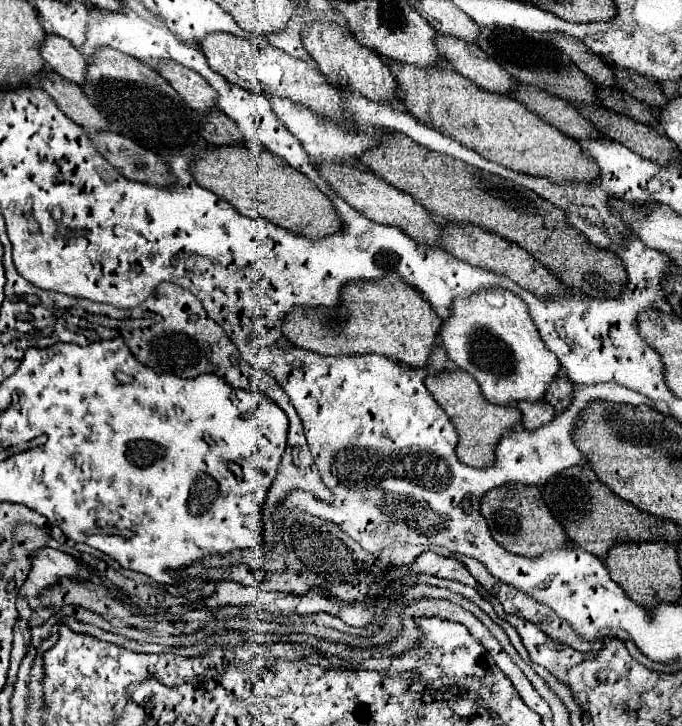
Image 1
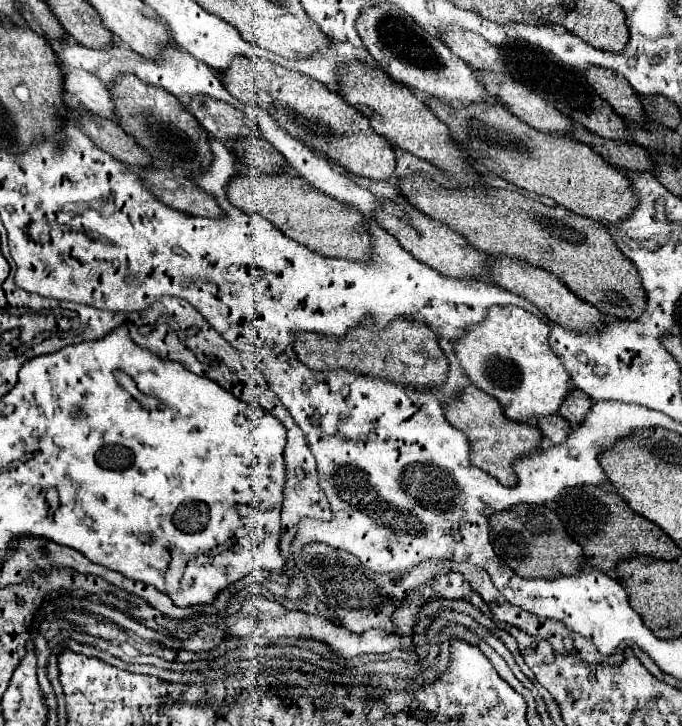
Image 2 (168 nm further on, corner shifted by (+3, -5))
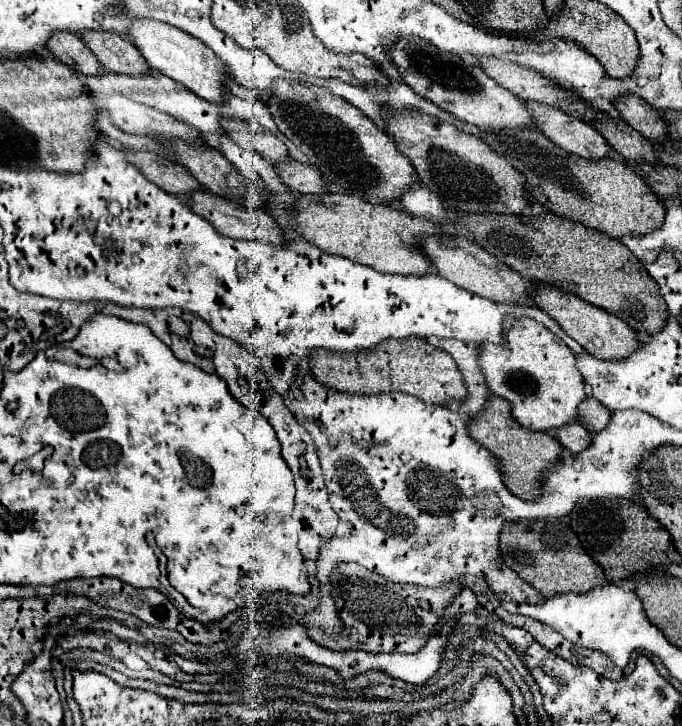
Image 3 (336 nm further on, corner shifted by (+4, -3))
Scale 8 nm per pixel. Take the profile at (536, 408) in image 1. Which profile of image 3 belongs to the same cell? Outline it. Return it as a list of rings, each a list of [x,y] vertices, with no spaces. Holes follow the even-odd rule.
[[[568,423],[566,427],[560,427],[556,431],[556,437],[560,439],[562,447],[572,453],[580,453],[588,449],[592,443],[592,433],[586,431],[580,423]]]

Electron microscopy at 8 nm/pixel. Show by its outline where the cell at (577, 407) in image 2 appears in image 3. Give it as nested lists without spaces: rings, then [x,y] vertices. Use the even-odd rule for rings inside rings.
[[[588,397],[586,401],[582,401],[582,407],[578,407],[578,409],[580,409],[578,423],[582,427],[586,427],[590,433],[598,433],[610,423],[612,411],[606,409],[602,403],[598,403],[598,399],[594,399],[594,397]]]

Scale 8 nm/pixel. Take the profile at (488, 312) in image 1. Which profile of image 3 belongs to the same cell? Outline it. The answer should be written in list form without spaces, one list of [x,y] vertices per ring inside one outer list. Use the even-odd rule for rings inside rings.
[[[510,317],[504,325],[504,343],[484,343],[478,355],[488,389],[512,403],[514,419],[530,431],[556,431],[578,419],[578,405],[588,397],[570,347],[546,327],[528,317]]]

